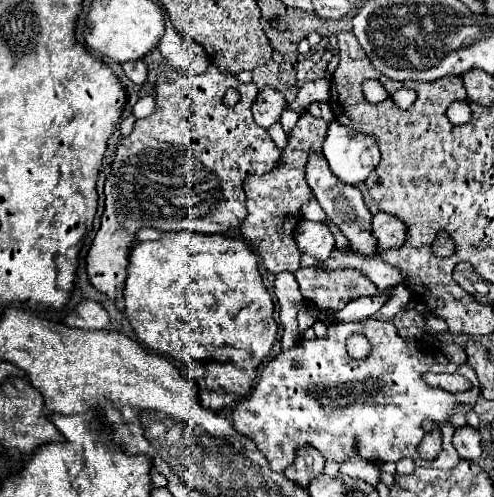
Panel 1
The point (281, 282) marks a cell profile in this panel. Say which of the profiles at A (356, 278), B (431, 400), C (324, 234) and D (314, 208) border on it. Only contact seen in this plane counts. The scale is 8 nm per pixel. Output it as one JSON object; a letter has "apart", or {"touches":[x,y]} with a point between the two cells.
{"A":{"touches":[299,287]},"B":{"touches":[292,347]},"C":"apart","D":"apart"}

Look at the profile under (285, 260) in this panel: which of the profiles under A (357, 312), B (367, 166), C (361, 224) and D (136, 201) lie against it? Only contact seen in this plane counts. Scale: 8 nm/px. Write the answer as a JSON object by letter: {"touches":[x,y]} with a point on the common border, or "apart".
{"A":"apart","B":{"touches":[324,137]},"C":{"touches":[305,172]},"D":{"touches":[245,194]}}

